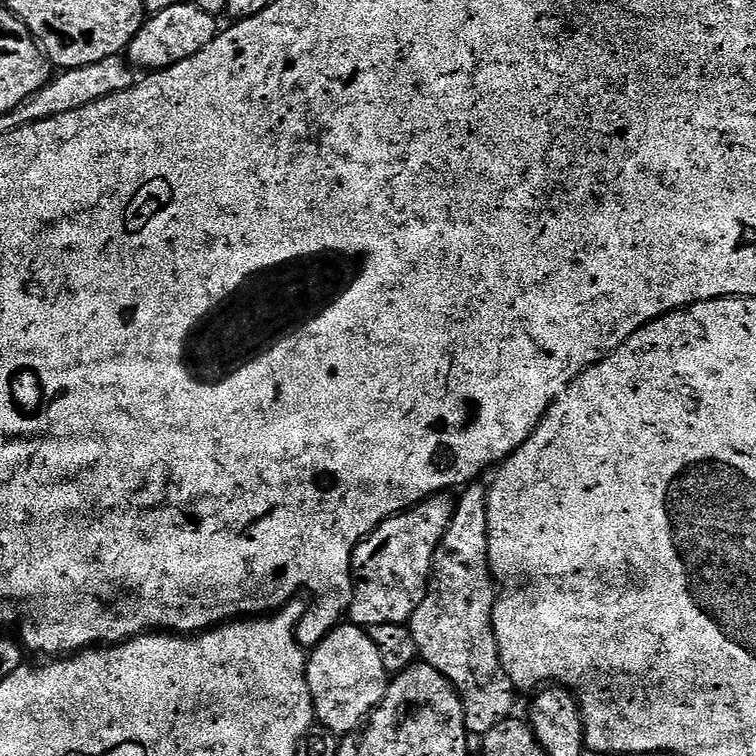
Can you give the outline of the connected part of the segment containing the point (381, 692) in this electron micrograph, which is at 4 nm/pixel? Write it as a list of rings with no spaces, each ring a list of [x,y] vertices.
[[[339,623],[319,645],[311,649],[307,661],[308,685],[317,721],[331,732],[355,733],[388,693],[390,674],[386,666],[382,666],[378,646],[374,646],[367,631],[359,624]]]

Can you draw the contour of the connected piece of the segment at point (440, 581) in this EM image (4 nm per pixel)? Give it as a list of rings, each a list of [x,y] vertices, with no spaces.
[[[473,482],[459,493],[458,501],[456,503],[456,513],[442,542],[436,548],[436,561],[432,564],[432,578],[428,581],[428,593],[426,598],[422,598],[422,606],[418,606],[418,610],[414,610],[410,621],[410,627],[414,634],[414,642],[418,642],[418,650],[420,651],[419,659],[423,663],[434,666],[434,670],[442,673],[452,685],[456,688],[456,693],[460,696],[460,701],[464,707],[464,721],[468,727],[469,733],[473,737],[483,738],[490,730],[494,730],[494,726],[498,726],[498,722],[509,719],[513,715],[512,707],[516,704],[516,696],[518,697],[517,689],[513,688],[512,680],[506,674],[506,670],[500,661],[498,654],[498,642],[494,634],[494,626],[492,625],[492,608],[496,604],[498,589],[494,583],[492,575],[492,568],[488,564],[488,523],[486,522],[486,514],[488,513],[488,490],[487,487],[480,482]]]

